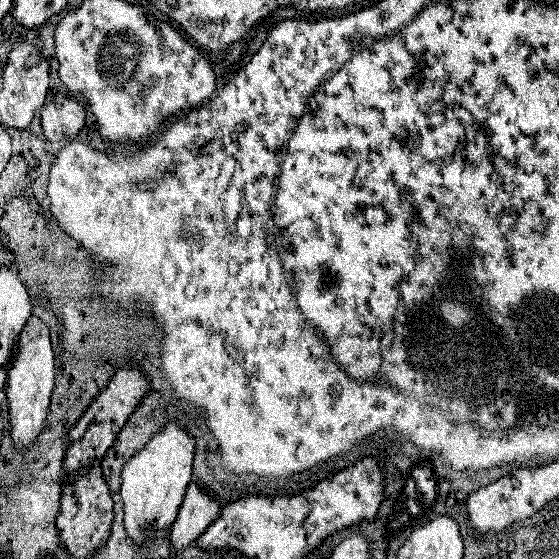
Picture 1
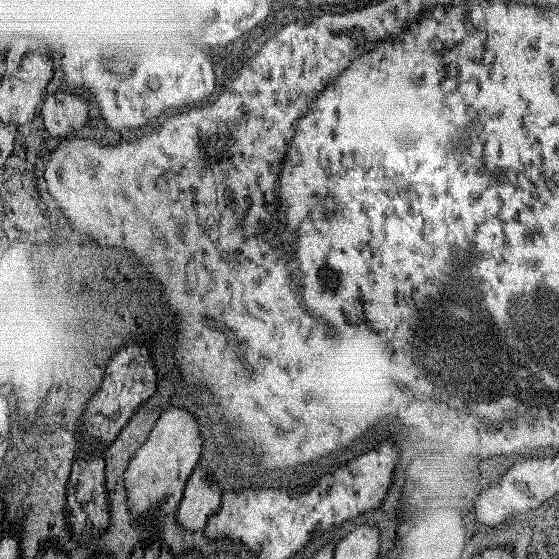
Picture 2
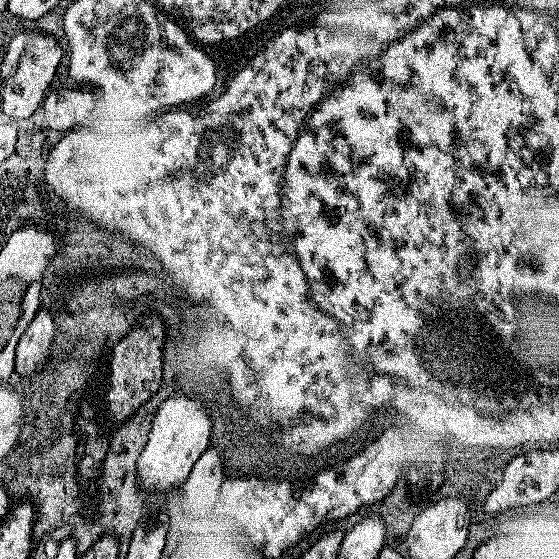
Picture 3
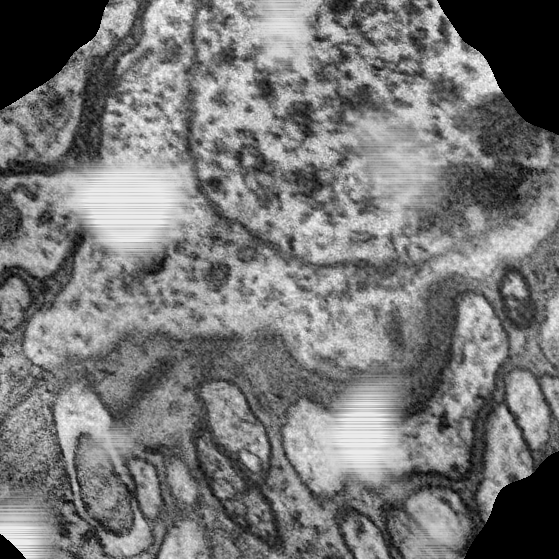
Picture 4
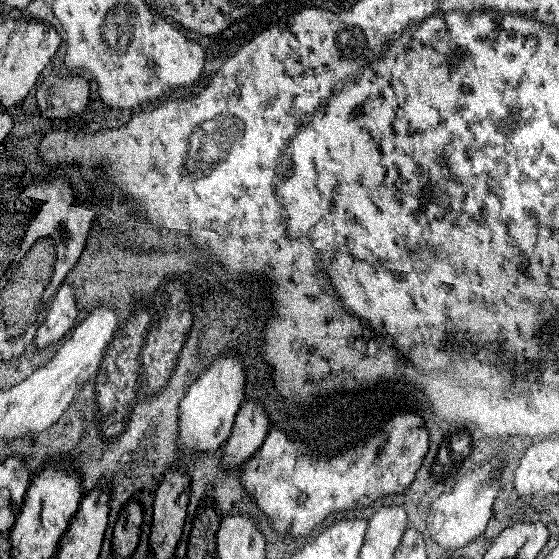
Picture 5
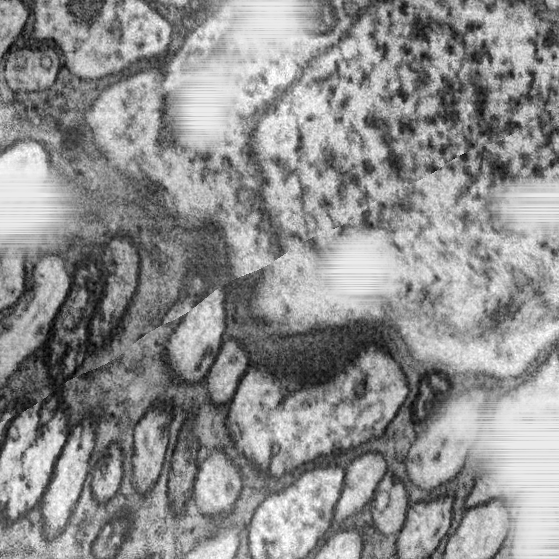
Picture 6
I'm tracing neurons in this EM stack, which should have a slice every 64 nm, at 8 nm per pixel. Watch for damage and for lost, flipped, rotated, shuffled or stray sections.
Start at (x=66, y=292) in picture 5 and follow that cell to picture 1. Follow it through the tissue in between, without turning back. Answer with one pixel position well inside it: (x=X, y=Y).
(x=31, y=374)

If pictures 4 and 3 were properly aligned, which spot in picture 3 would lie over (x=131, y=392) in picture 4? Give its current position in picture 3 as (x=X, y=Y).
(x=95, y=252)

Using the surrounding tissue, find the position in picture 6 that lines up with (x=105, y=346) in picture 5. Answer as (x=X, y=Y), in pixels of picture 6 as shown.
(x=48, y=319)

